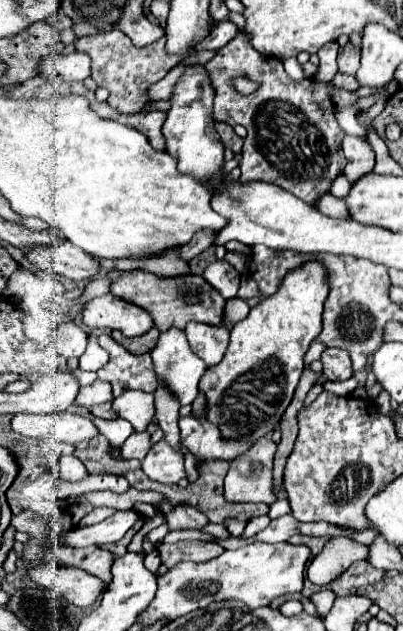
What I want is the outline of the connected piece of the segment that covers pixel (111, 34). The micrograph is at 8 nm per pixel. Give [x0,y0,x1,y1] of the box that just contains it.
[74,31,180,113]

